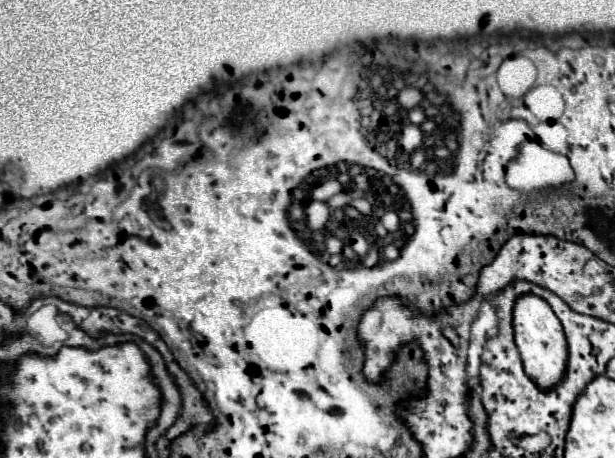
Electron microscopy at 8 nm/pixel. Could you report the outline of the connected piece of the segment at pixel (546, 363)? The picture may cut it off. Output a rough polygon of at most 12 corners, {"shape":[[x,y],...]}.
{"shape":[[534,294],[514,306],[524,372],[544,392],[568,368],[562,324]]}

